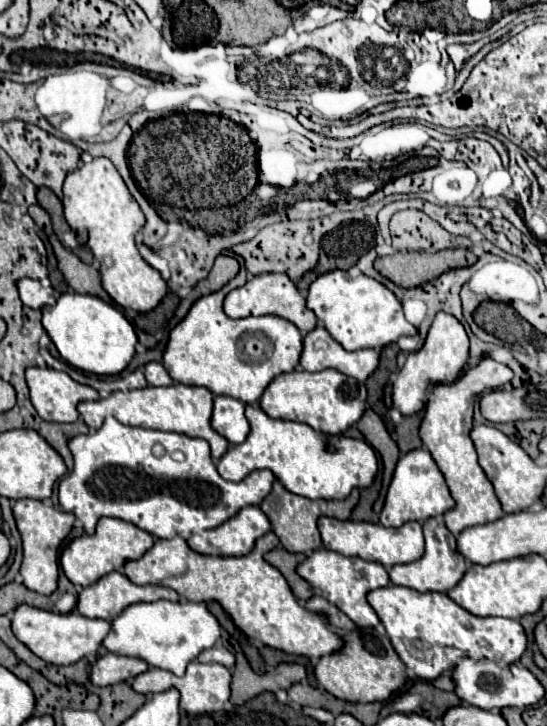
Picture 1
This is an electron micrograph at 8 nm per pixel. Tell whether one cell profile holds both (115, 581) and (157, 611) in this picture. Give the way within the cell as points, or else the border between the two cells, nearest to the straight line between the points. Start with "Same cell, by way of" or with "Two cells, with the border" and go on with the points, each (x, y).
Two cells, with the border (111, 621), (132, 604), (157, 602), (158, 600), (170, 602), (182, 600)

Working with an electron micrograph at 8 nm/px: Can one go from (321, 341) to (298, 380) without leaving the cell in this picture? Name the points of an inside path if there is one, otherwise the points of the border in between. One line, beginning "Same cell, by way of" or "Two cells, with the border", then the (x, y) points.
Two cells, with the border (299, 367), (308, 372), (321, 372), (322, 370), (333, 368), (346, 376), (351, 376), (365, 383)

